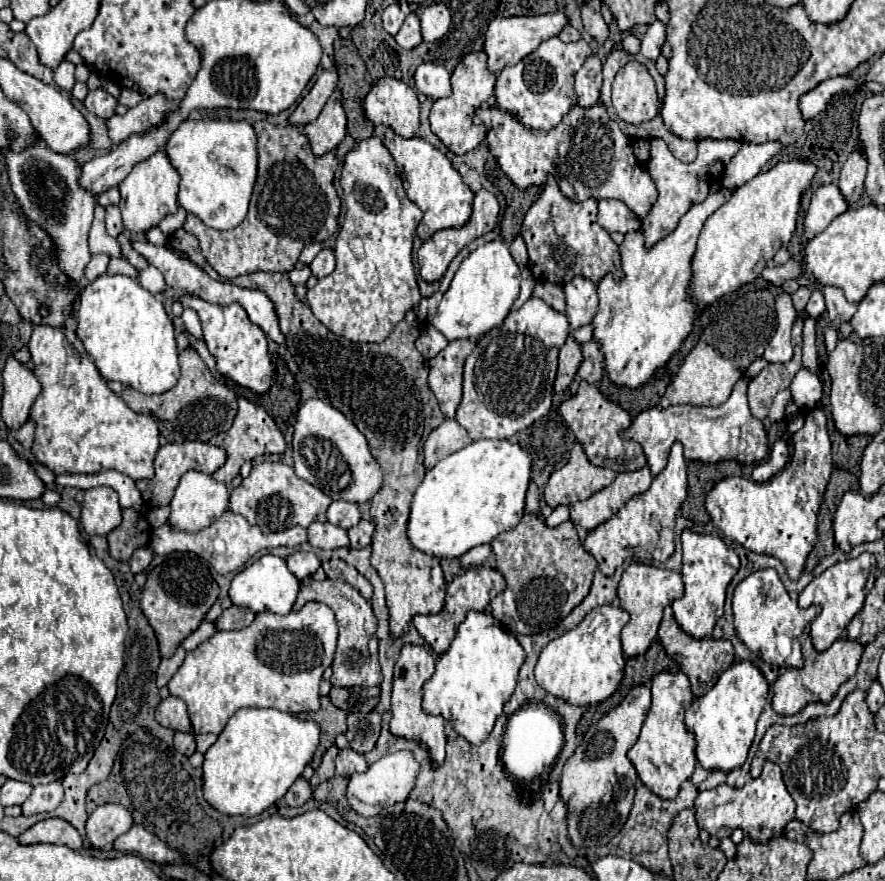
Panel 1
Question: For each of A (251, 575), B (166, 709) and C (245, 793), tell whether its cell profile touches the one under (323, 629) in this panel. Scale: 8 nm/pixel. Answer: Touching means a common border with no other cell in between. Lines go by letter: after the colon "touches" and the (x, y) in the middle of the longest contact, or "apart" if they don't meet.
A: touches (274, 613)
B: touches (186, 708)
C: touches (256, 707)

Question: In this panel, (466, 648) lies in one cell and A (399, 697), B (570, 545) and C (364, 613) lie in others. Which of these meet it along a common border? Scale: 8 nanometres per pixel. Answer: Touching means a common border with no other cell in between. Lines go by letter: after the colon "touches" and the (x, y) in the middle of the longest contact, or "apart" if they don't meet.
A: touches (422, 695)
B: touches (501, 623)
C: apart

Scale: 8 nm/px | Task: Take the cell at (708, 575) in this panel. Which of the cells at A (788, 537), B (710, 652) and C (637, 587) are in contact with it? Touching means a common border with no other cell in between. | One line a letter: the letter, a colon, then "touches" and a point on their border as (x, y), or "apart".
A: touches (726, 540)
B: touches (683, 629)
C: touches (683, 590)

